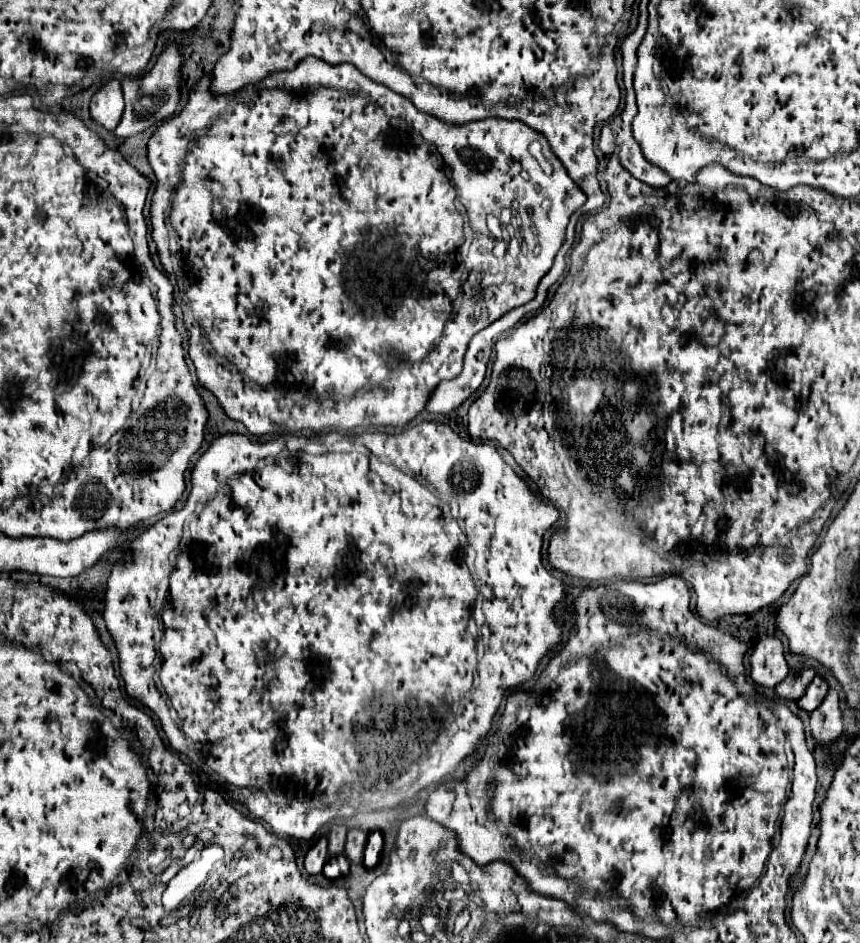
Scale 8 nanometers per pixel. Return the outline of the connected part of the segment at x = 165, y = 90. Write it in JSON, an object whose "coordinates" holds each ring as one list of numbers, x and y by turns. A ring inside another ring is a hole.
{"coordinates":[[167,43,165,49,161,51,157,63,153,65,153,69,143,75,143,77,135,77,135,79,123,79,121,87,123,87,123,95,125,95,125,111,123,111,123,119,121,123,115,127,115,135,117,137,131,137,137,135,153,125,163,123,165,119,169,119,177,105,181,103,181,71,183,71,183,55,179,51,177,43]]}

